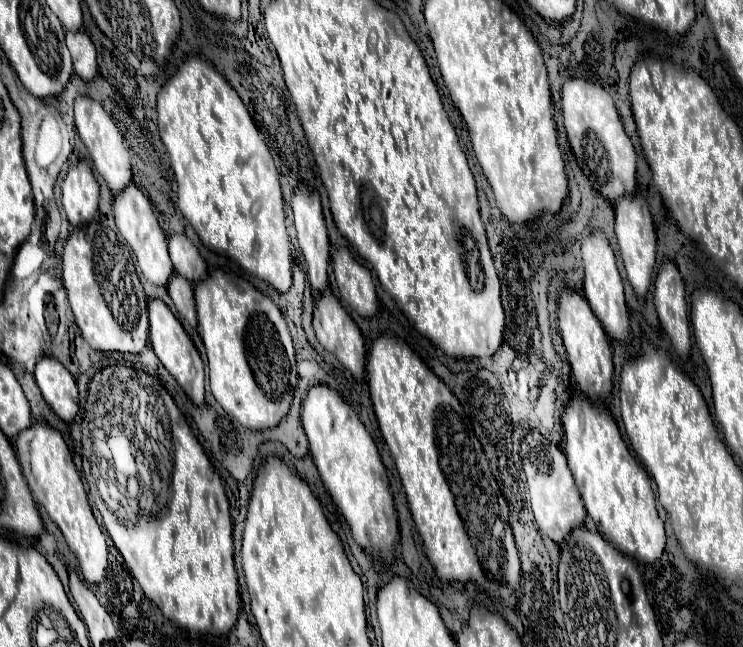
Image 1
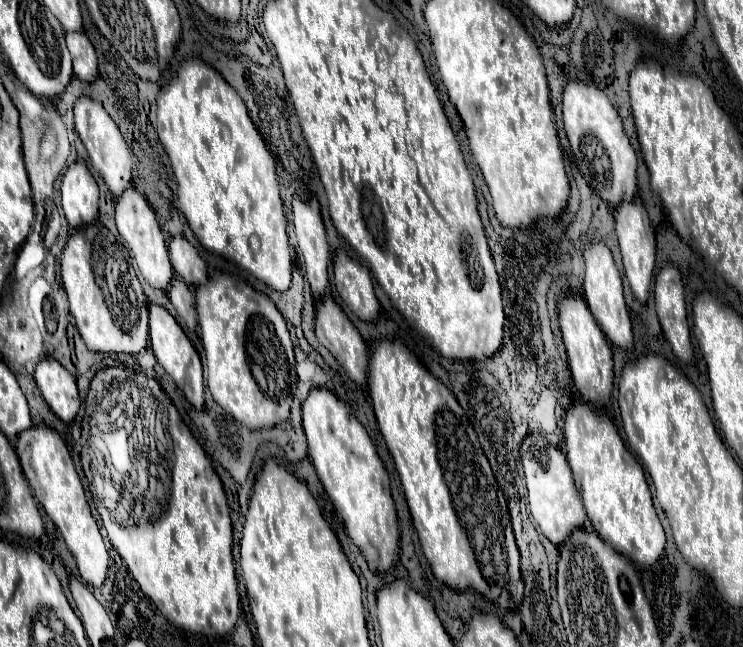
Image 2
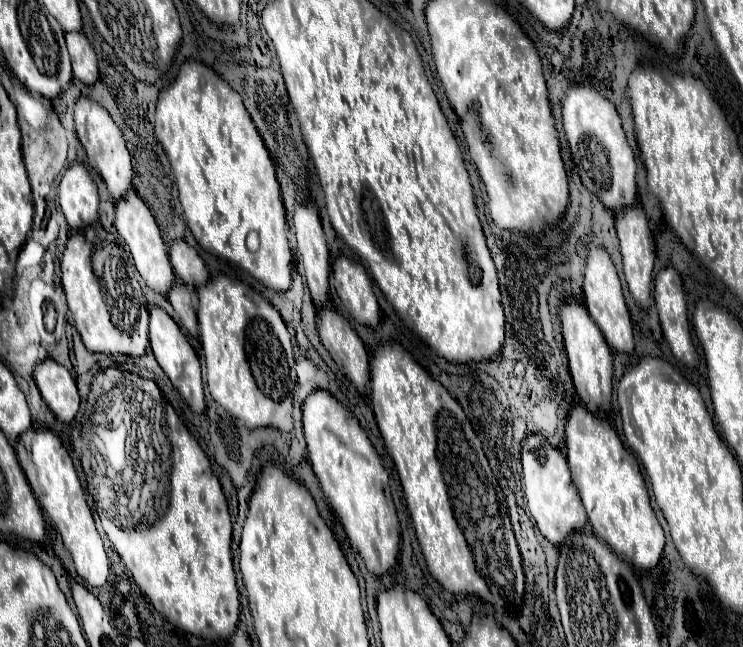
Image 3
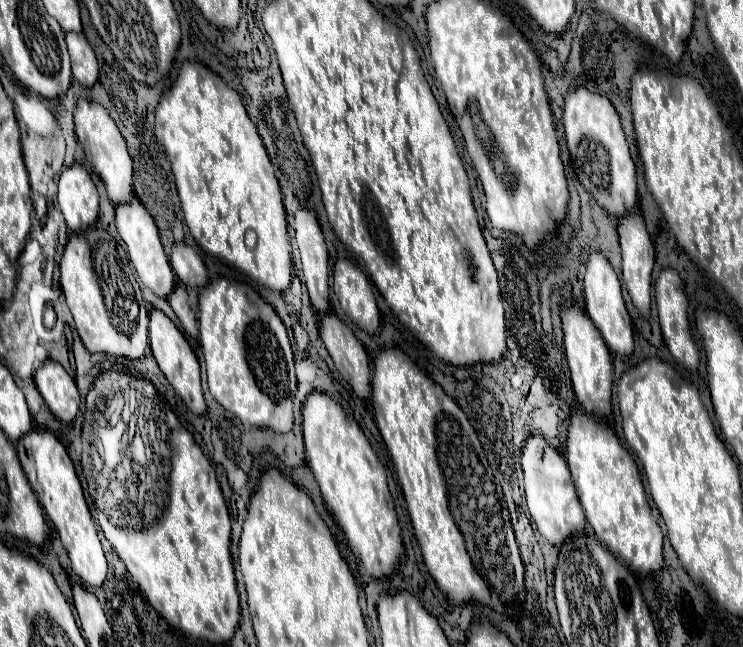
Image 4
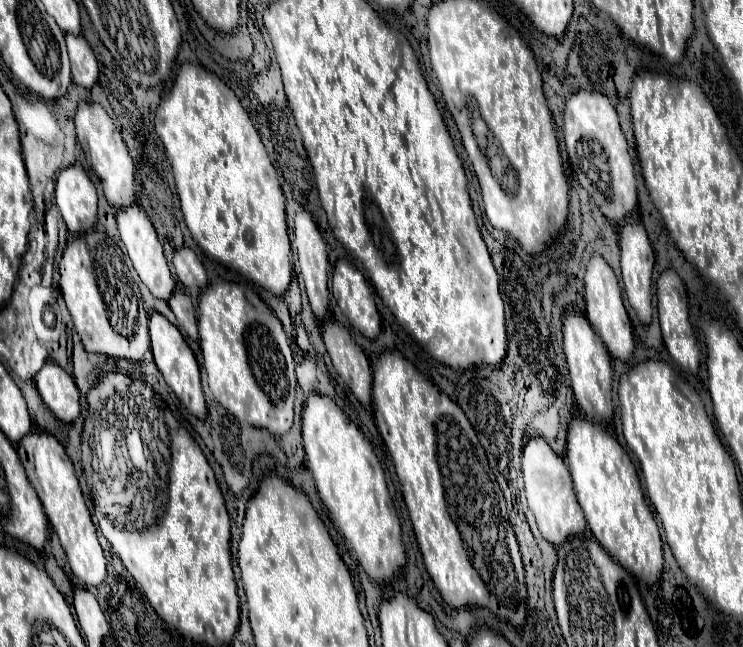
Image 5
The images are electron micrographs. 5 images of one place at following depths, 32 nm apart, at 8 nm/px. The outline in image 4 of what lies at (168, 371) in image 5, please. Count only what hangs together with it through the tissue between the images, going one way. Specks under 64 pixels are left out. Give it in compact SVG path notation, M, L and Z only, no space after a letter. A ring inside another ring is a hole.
M160 310L150 312L150 346L152 346L152 354L154 354L160 370L164 372L164 376L170 382L170 386L174 388L174 392L188 406L188 410L194 412L194 414L204 414L206 412L206 402L204 402L202 386L200 386L200 364L198 364L190 344L182 336L182 332Z

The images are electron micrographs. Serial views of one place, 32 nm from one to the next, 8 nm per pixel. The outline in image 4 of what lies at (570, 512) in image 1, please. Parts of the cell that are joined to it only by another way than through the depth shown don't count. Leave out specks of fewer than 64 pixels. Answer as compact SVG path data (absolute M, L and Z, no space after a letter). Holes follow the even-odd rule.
M530 436L522 446L522 472L524 472L524 488L528 510L536 520L540 534L554 546L560 546L568 536L584 532L586 516L578 502L570 470L566 460L542 438Z

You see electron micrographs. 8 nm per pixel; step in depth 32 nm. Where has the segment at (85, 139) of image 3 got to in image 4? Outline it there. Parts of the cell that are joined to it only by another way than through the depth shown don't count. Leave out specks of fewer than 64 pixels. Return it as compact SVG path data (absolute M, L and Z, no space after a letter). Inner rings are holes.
M80 98L76 112L74 112L74 124L76 124L76 136L80 146L84 148L86 160L90 162L92 170L102 178L108 198L114 206L130 202L132 194L134 194L134 168L132 168L132 158L126 150L126 142L118 130L118 126L114 124L114 120L108 116L108 112L104 110L102 104L90 102Z

